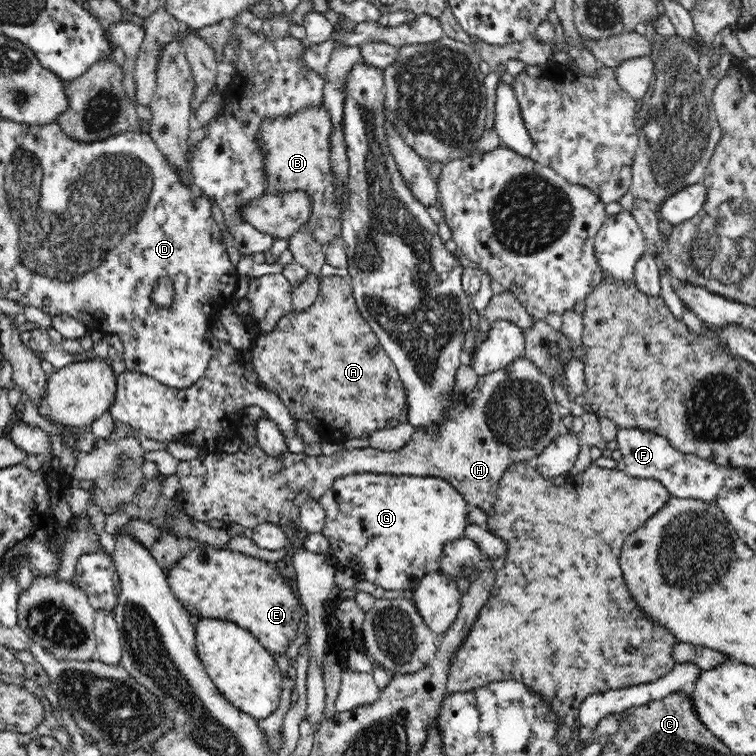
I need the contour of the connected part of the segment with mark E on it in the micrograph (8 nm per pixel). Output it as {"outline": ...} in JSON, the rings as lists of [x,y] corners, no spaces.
{"outline":[[[210,545],[190,551],[168,572],[172,592],[196,618],[233,622],[249,630],[270,654],[286,654],[300,632],[307,611],[278,566],[263,559]]]}

